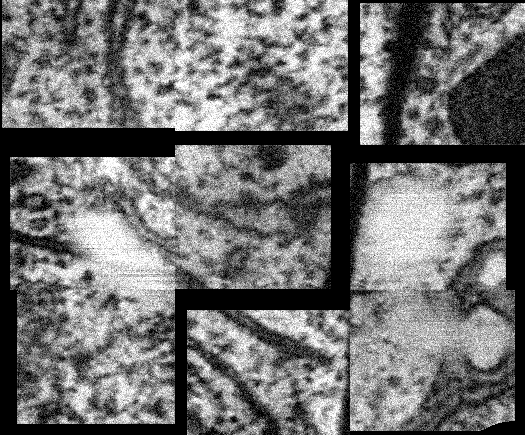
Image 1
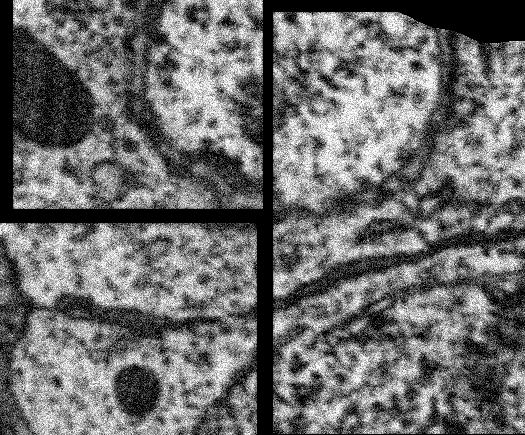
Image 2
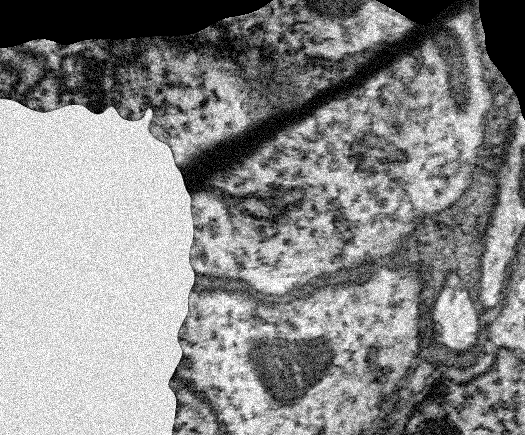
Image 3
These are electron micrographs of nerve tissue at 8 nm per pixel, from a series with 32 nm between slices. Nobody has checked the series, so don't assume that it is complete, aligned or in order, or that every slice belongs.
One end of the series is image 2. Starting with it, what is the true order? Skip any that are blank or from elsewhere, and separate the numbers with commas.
2, 1, 3

